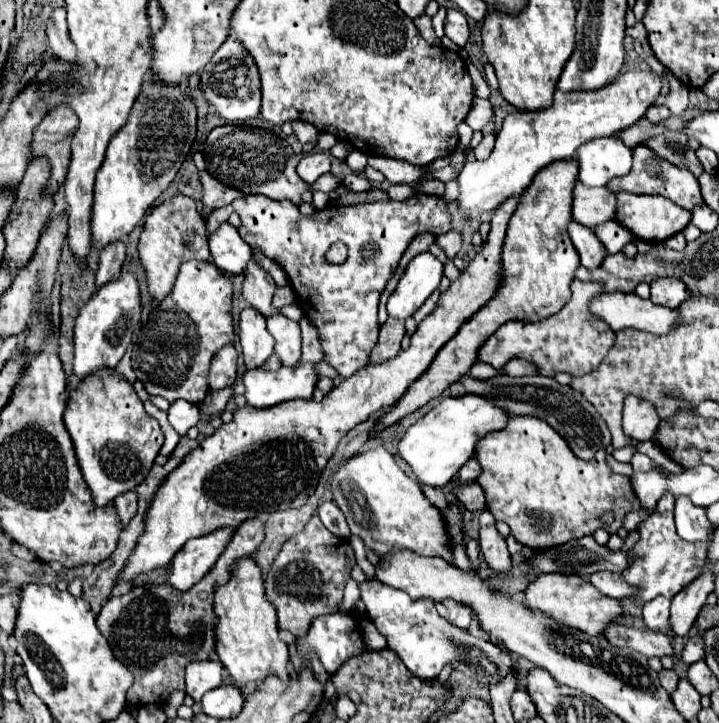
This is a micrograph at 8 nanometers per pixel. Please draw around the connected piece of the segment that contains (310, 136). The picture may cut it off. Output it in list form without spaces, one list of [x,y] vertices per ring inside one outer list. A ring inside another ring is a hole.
[[[301,120],[293,122],[293,130],[295,130],[295,136],[299,138],[301,144],[317,144],[317,138],[321,132],[317,132],[317,128],[313,128],[313,124],[305,124]]]

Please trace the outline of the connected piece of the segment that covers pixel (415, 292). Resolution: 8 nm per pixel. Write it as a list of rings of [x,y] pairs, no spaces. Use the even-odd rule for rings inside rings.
[[[431,252],[415,256],[399,280],[397,290],[387,300],[389,318],[407,320],[413,316],[415,310],[419,310],[429,294],[439,286],[441,276],[443,264]]]

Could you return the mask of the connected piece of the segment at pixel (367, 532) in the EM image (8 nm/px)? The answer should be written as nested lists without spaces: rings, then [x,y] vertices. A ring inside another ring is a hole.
[[[377,446],[345,462],[343,468],[333,476],[331,488],[333,500],[345,514],[351,534],[359,536],[365,546],[381,558],[393,550],[411,550],[419,556],[439,556],[449,562],[449,538],[445,536],[445,520],[441,520],[441,512],[423,496],[419,484],[403,474],[403,470],[395,464],[395,458],[383,446]]]

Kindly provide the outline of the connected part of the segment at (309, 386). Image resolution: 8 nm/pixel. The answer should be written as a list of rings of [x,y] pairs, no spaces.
[[[303,316],[299,324],[301,324],[301,330],[303,330],[303,354],[301,354],[299,364],[295,364],[293,368],[281,366],[275,372],[267,372],[263,368],[245,372],[243,382],[245,382],[245,388],[247,388],[245,398],[247,398],[247,404],[249,406],[253,406],[253,408],[269,408],[269,406],[275,406],[279,402],[295,400],[295,398],[311,400],[313,390],[315,390],[315,384],[319,380],[319,374],[315,370],[315,364],[321,362],[325,356],[321,352],[321,338],[317,338],[317,328],[313,328],[313,324],[309,324],[309,318]]]

